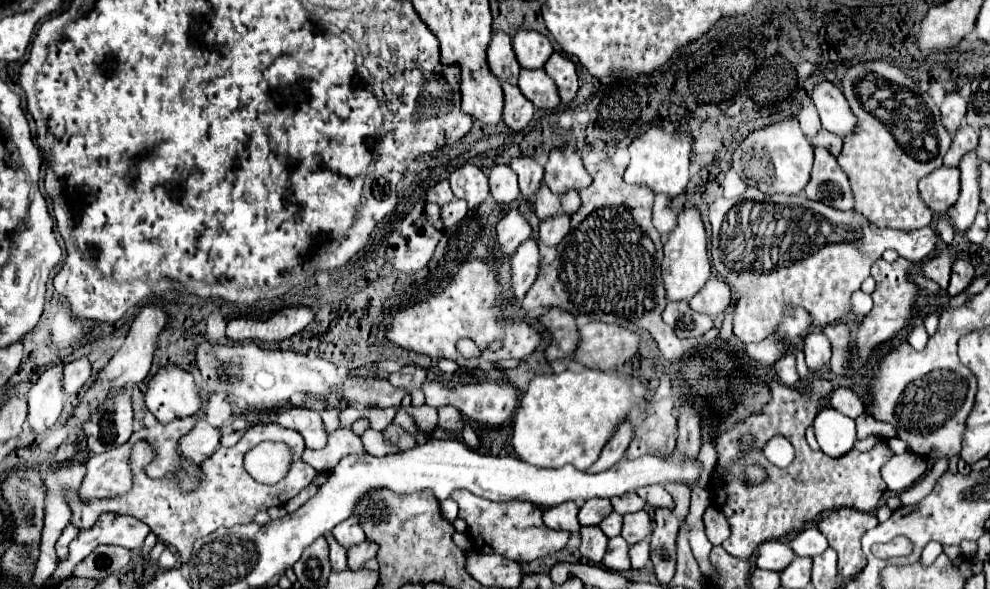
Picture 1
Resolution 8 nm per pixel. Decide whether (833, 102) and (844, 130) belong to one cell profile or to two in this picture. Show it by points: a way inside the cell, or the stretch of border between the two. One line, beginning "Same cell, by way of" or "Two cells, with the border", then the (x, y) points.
Same cell, by way of (836, 116)

